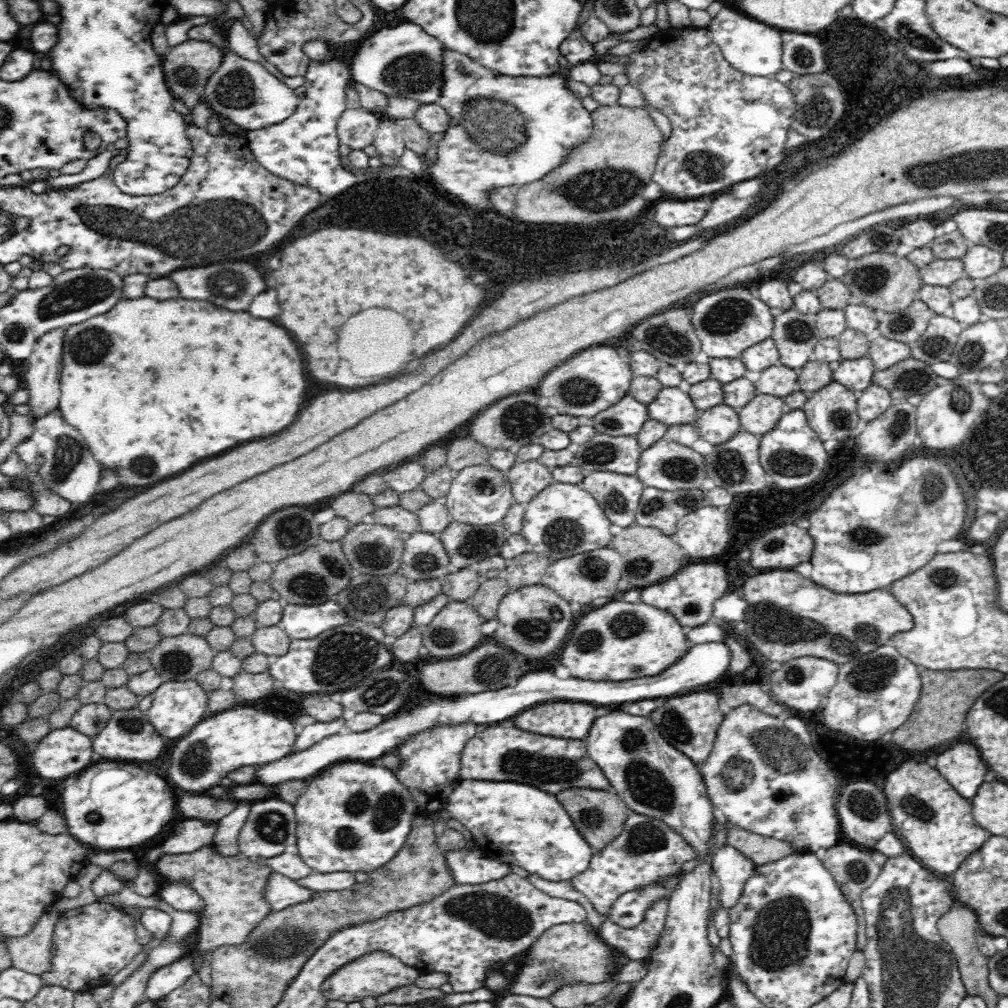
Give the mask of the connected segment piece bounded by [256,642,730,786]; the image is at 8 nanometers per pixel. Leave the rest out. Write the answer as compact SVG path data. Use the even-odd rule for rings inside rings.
M709 642L699 645L690 645L690 650L678 658L672 668L666 668L662 674L648 676L648 678L635 678L621 681L594 681L582 680L572 677L560 679L552 672L528 672L516 681L516 686L508 685L502 690L490 690L490 692L479 692L471 695L454 696L454 698L442 698L431 703L426 703L417 709L398 714L396 718L390 718L386 722L376 725L374 728L364 732L348 732L327 736L320 742L313 744L304 750L290 756L284 756L278 762L266 764L256 770L256 782L264 786L274 786L286 780L310 780L310 776L320 774L322 770L344 760L362 760L371 762L376 758L387 755L392 748L402 744L408 736L436 726L436 724L462 724L462 722L474 722L482 728L503 720L513 720L518 714L534 708L544 702L552 700L580 701L588 704L622 704L622 702L638 702L646 698L660 698L660 696L676 696L678 692L692 692L698 690L714 680L718 680L730 666L730 650L722 642Z

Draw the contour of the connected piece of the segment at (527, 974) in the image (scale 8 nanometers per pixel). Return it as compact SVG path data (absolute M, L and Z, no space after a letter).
M587 923L557 924L550 927L529 951L514 956L518 970L511 992L517 995L548 999L560 986L586 983L599 984L609 980L617 971L613 949Z

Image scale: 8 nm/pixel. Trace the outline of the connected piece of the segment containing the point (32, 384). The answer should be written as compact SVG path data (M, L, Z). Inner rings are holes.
M64 328L46 332L28 357L24 382L30 391L32 410L29 415L33 418L38 419L59 406L65 332Z

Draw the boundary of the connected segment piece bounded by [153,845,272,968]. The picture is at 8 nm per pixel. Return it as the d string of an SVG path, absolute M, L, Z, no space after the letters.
M208 845L190 854L166 854L155 861L153 870L170 881L191 882L191 887L204 902L201 925L198 929L198 944L192 954L198 957L198 968L203 964L204 952L220 946L240 946L248 940L250 933L271 912L270 905L264 901L262 890L272 869L260 865L252 858L238 856L224 857L214 853Z

